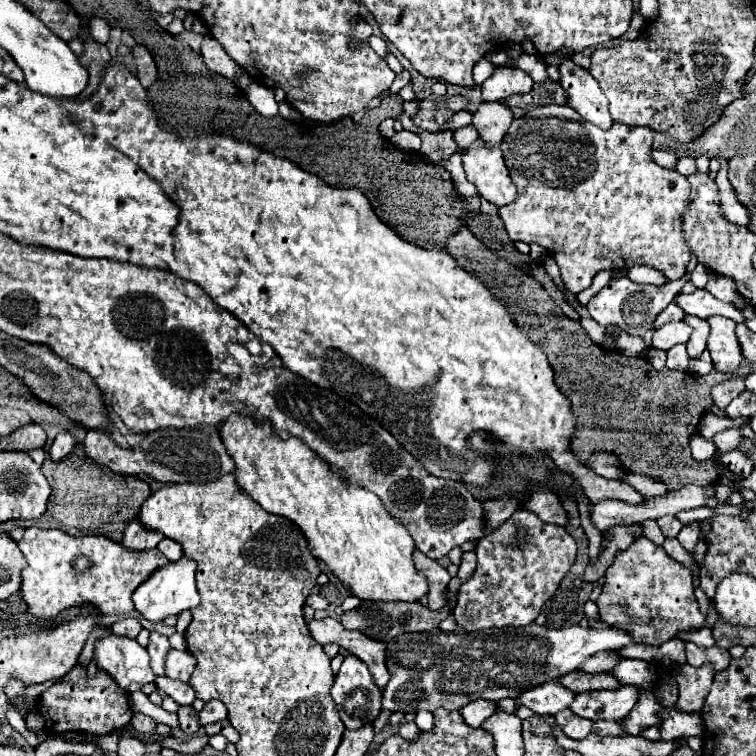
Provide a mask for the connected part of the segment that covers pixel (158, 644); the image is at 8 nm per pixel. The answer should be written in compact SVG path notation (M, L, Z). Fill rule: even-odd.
M150 633L150 645L148 645L148 653L150 653L150 663L152 663L152 671L156 675L164 675L164 661L166 655L170 651L170 641L168 637L160 635L160 633Z

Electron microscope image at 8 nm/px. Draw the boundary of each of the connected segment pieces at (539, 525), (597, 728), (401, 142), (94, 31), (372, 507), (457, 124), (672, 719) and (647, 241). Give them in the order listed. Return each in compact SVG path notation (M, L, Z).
M516 509L514 515L476 545L478 567L460 587L454 619L460 629L484 631L524 627L532 623L542 605L556 593L562 577L576 559L576 541L560 525L548 525L538 515Z
M608 719L608 721L596 721L592 727L592 733L600 737L624 737L626 731L620 727L620 721Z
M410 131L394 133L394 137L390 141L400 149L414 149L414 151L418 151L420 145L422 145L422 139L416 133L410 133Z
M94 17L94 19L90 21L90 35L96 37L96 43L104 43L104 45L106 45L108 35L110 35L110 27L108 27L108 23L106 23L104 19Z
M230 417L220 429L222 443L226 445L228 455L234 459L236 483L244 493L248 493L262 509L274 515L288 517L292 523L300 527L306 537L308 549L318 561L324 561L330 573L342 583L350 595L362 601L420 601L428 593L428 579L416 571L412 553L414 541L410 533L396 521L374 493L348 485L342 477L324 465L324 461L316 459L316 455L298 439L290 437L286 441L272 437L268 433L268 425L252 425L252 421L244 421L244 417Z
M460 111L452 116L448 122L444 126L444 130L455 131L459 128L467 126L471 124L472 121L472 113L467 111Z
M674 707L664 709L662 713L662 725L660 725L662 739L680 739L680 737L694 737L704 733L704 725L700 715L688 715L680 713Z
M544 105L534 107L520 119L512 121L500 145L502 153L498 147L482 145L462 153L462 163L468 181L476 187L482 199L496 207L512 203L500 209L500 219L506 225L508 237L512 241L524 241L528 245L536 243L544 247L560 267L566 289L578 295L592 285L598 271L606 269L616 271L630 269L632 265L646 265L660 271L666 281L680 279L686 273L690 249L684 239L682 217L690 205L690 183L680 173L662 169L654 163L652 141L654 133L648 127L614 123L612 129L600 131L568 105Z

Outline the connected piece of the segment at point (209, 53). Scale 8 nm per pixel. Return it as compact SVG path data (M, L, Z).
M204 39L202 41L202 57L204 57L204 63L212 71L216 71L216 73L220 73L220 75L224 75L224 77L228 77L232 81L236 79L236 71L240 67L236 65L236 61L232 61L228 57L228 53L218 45L216 39Z

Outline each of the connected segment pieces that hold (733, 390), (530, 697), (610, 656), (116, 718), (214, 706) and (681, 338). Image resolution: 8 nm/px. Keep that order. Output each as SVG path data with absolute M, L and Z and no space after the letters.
M734 377L734 379L728 379L728 381L722 381L718 383L714 389L712 389L712 399L714 399L714 405L718 409L726 409L726 405L738 397L740 393L744 393L744 379L740 377Z
M548 681L516 697L516 703L532 709L538 715L556 715L572 703L572 697L574 693L570 689L564 689L558 681Z
M614 651L612 653L596 653L580 665L580 671L584 671L584 673L608 673L618 661L622 661L622 657L616 655Z
M85 667L73 668L62 681L46 689L38 699L38 711L44 717L44 731L48 735L62 735L68 731L104 735L126 727L132 717L130 695L120 689L106 671L98 669L88 677Z
M208 701L206 707L198 715L198 721L200 721L202 727L210 725L210 723L220 723L220 721L226 719L226 713L228 711L226 711L224 703L220 703L220 701Z
M684 321L666 323L666 325L662 325L662 327L658 327L658 329L654 331L652 347L668 351L670 347L674 347L674 345L678 345L678 343L686 343L690 333L692 333L692 329L688 329L688 325L686 325Z

